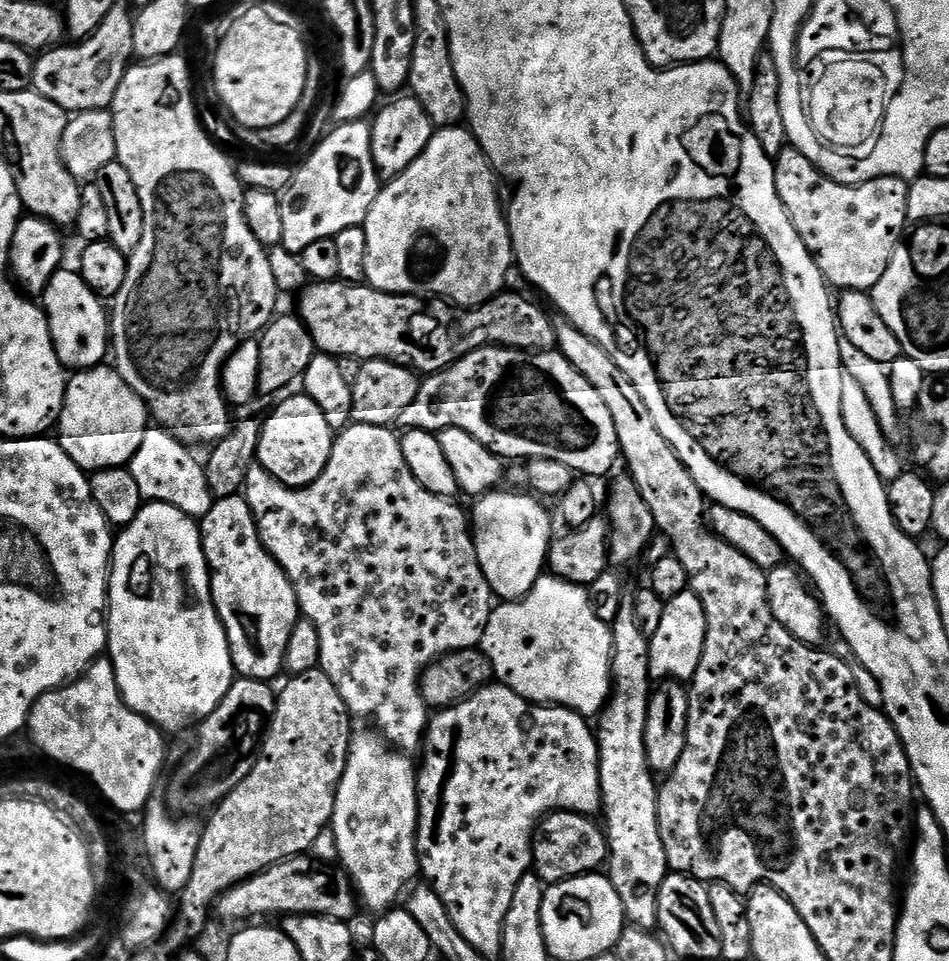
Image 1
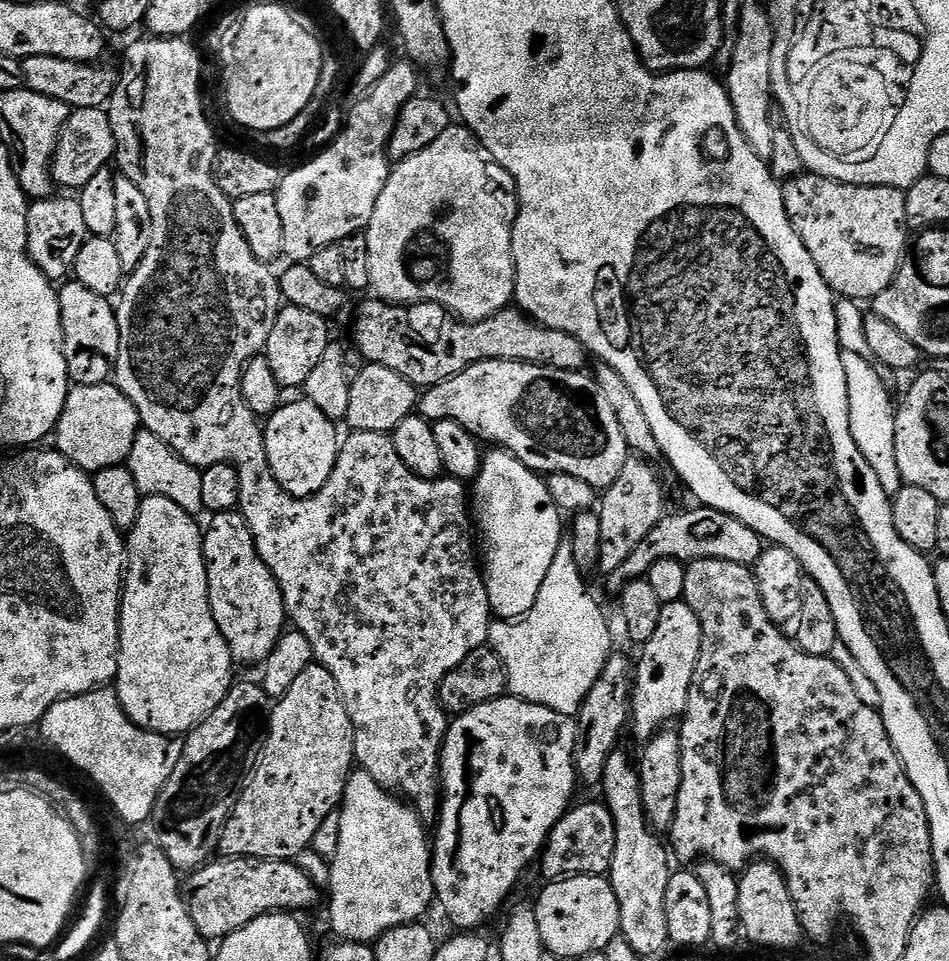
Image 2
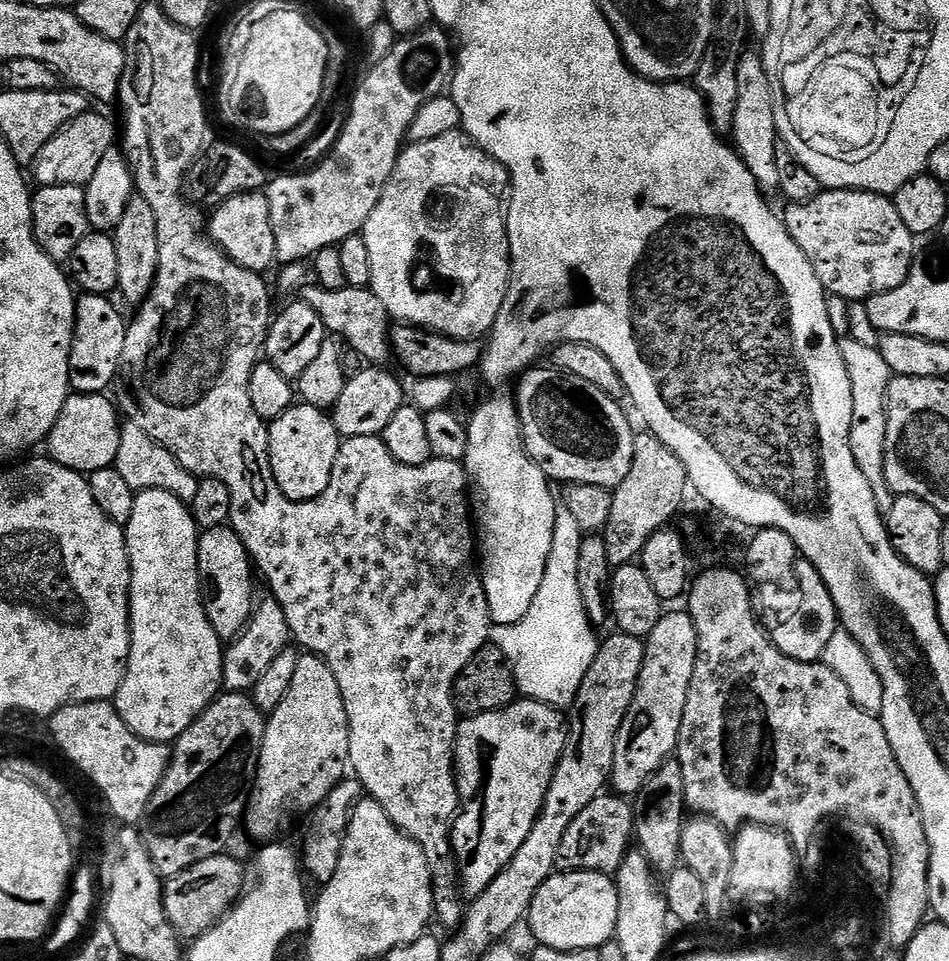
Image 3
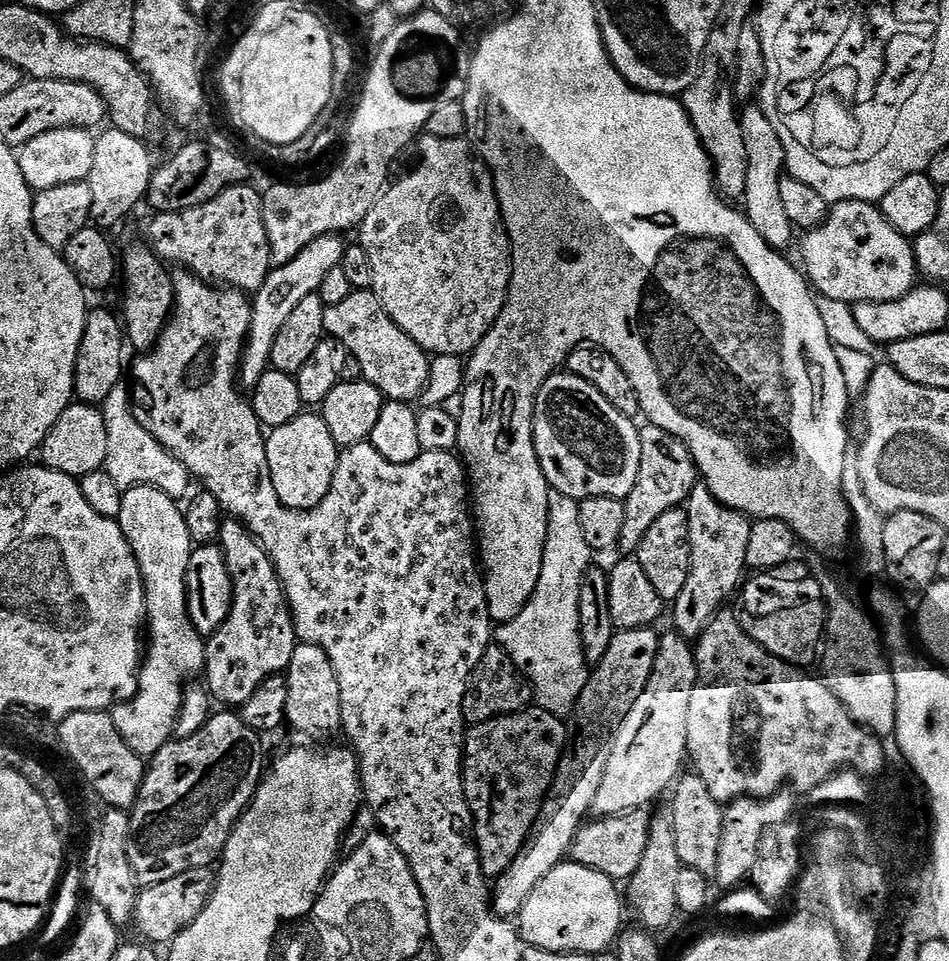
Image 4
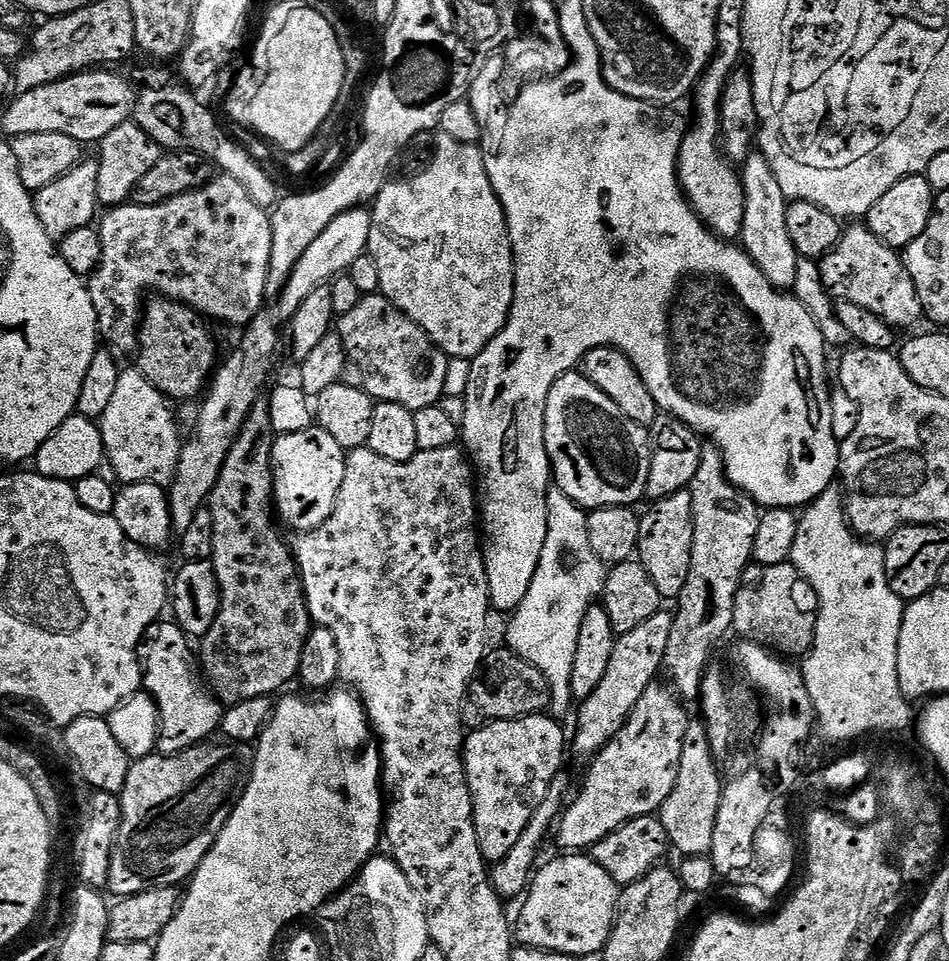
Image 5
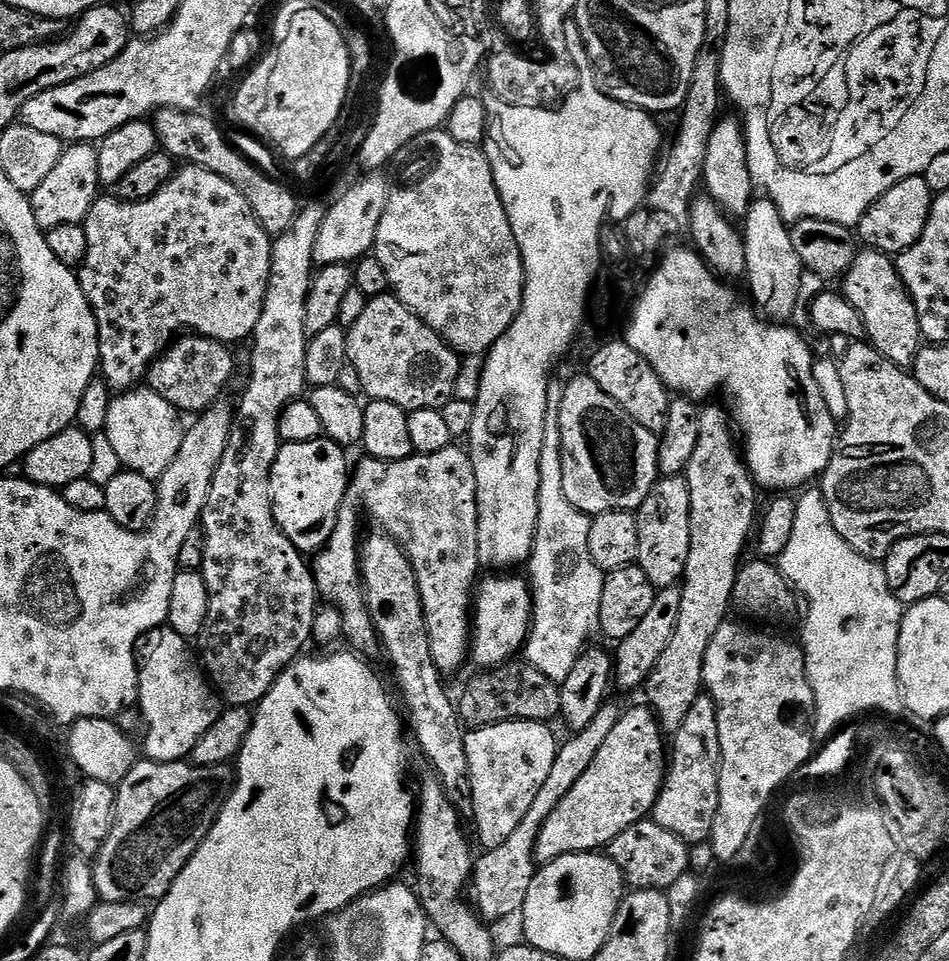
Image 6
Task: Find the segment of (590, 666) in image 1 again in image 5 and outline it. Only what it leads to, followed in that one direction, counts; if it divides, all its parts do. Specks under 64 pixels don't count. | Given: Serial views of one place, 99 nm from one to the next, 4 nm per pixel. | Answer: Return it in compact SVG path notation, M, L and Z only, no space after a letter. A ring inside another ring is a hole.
M549 487L546 546L542 546L542 558L538 562L534 582L530 582L530 590L526 590L526 598L522 598L516 611L511 613L509 620L512 621L508 624L506 644L526 662L542 670L552 691L550 712L553 717L564 718L568 707L573 707L570 678L574 674L574 650L578 650L578 626L582 626L582 618L590 607L590 602L599 601L603 597L604 580L607 576L608 568L598 558L598 554L594 554L594 546L590 546L588 512L574 503L561 488Z

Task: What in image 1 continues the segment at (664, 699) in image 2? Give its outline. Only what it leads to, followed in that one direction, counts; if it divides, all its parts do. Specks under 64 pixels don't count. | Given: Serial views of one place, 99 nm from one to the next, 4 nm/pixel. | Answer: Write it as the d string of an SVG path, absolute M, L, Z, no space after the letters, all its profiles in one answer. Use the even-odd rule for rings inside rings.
M692 591L678 594L678 598L670 598L662 610L662 623L658 625L658 634L648 641L650 650L650 674L653 681L679 680L691 681L698 670L698 662L702 662L702 650L706 646L706 610L698 594Z

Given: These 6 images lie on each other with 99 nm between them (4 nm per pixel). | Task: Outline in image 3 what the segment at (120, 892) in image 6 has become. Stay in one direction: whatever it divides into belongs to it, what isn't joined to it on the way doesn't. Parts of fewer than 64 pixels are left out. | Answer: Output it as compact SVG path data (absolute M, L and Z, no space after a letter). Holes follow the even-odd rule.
M225 691L175 741L168 769L144 811L144 845L161 877L182 874L211 856L229 851L241 827L248 796L236 796L243 780L251 781L260 765L265 713L243 692Z

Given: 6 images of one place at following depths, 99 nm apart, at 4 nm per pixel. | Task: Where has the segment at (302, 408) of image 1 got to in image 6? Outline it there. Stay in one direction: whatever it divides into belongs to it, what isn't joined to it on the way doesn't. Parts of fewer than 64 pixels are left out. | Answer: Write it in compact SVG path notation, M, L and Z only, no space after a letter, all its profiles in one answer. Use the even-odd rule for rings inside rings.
M321 438L310 442L281 443L276 461L272 467L272 513L276 525L290 538L290 542L302 554L315 554L326 546L336 525L338 510L348 492L350 483L350 463L344 457L345 449L334 441Z

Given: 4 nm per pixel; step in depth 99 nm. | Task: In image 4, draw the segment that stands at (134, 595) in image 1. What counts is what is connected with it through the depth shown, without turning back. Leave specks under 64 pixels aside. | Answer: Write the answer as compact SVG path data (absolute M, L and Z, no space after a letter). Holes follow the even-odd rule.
M136 485L129 488L122 498L122 514L118 523L122 534L128 539L132 553L144 575L144 603L146 605L146 632L152 635L152 641L147 641L146 655L138 673L136 695L131 700L117 703L111 709L110 715L118 734L142 758L151 758L162 750L177 735L177 724L180 720L180 709L183 706L186 685L191 676L196 676L206 668L206 640L201 629L196 628L188 613L188 567L194 547L190 530L187 529L187 518L180 508L181 505L162 490L150 486Z

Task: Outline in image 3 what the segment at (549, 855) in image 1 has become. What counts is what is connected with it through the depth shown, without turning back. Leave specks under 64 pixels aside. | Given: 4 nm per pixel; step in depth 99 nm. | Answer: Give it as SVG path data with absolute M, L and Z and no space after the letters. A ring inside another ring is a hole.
M601 794L570 822L570 830L562 834L562 846L558 846L556 867L562 872L603 872L614 874L634 844L636 814L627 799L619 795Z

